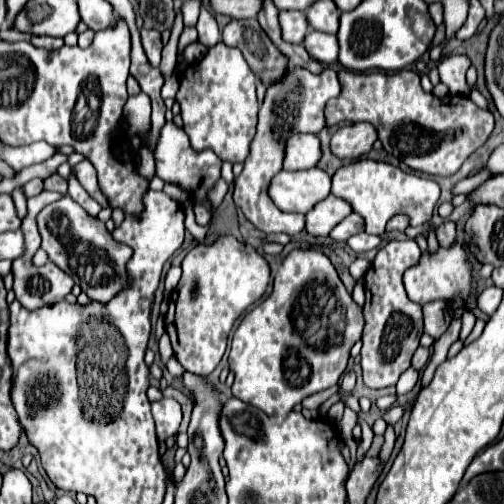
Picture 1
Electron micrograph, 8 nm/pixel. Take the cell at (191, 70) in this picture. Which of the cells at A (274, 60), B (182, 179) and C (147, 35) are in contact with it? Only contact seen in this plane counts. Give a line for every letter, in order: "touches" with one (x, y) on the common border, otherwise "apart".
A: touches (242, 56)
B: touches (200, 150)
C: apart

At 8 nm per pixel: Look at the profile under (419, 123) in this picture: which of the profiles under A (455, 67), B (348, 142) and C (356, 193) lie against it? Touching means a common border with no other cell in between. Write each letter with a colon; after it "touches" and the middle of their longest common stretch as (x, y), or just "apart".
A: touches (459, 94)
B: touches (366, 122)
C: touches (411, 170)

